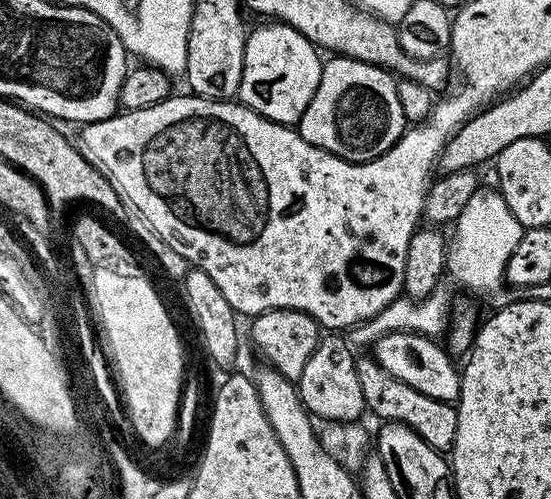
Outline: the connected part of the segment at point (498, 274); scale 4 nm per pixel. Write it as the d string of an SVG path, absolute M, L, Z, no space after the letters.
M478 187L471 199L467 199L467 207L457 217L455 228L457 234L451 237L449 245L448 272L485 297L499 296L501 285L506 284L505 265L511 259L511 251L519 247L523 232L519 219L511 215L511 207L507 207L496 188Z

